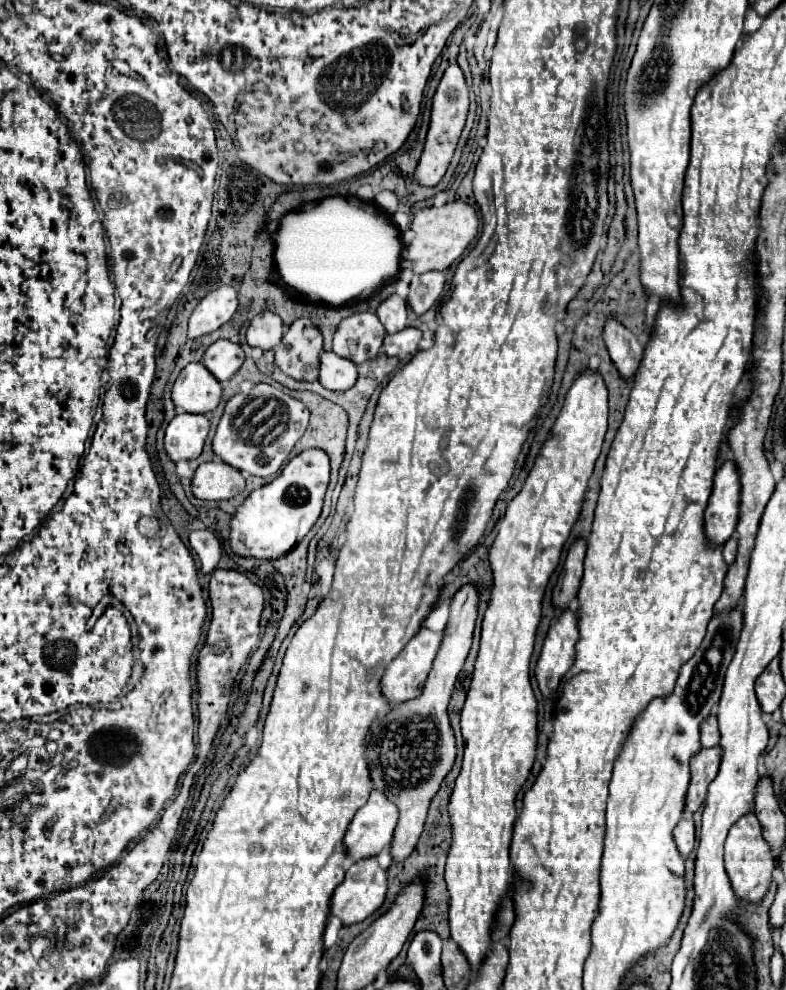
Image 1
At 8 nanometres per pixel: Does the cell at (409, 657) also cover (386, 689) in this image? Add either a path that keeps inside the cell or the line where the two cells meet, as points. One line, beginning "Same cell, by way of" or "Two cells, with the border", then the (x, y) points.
Same cell, by way of (407, 664), (392, 676)

